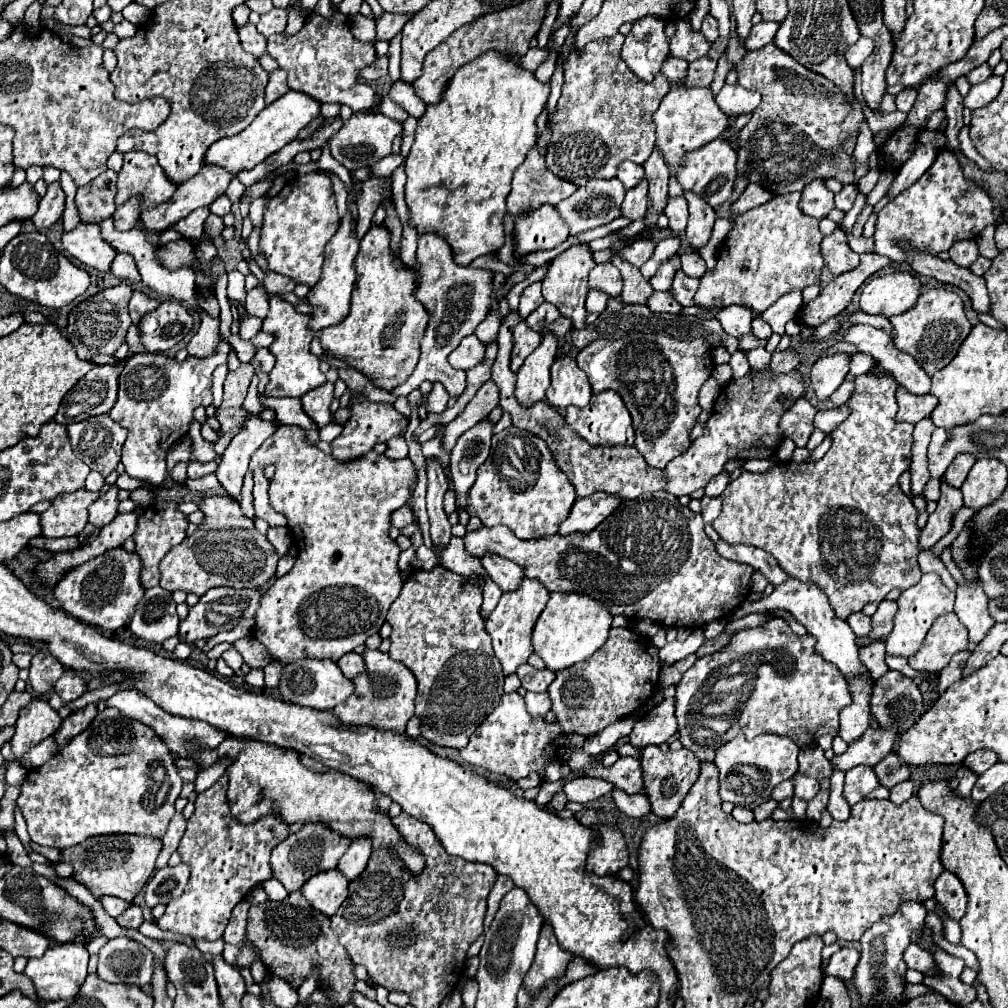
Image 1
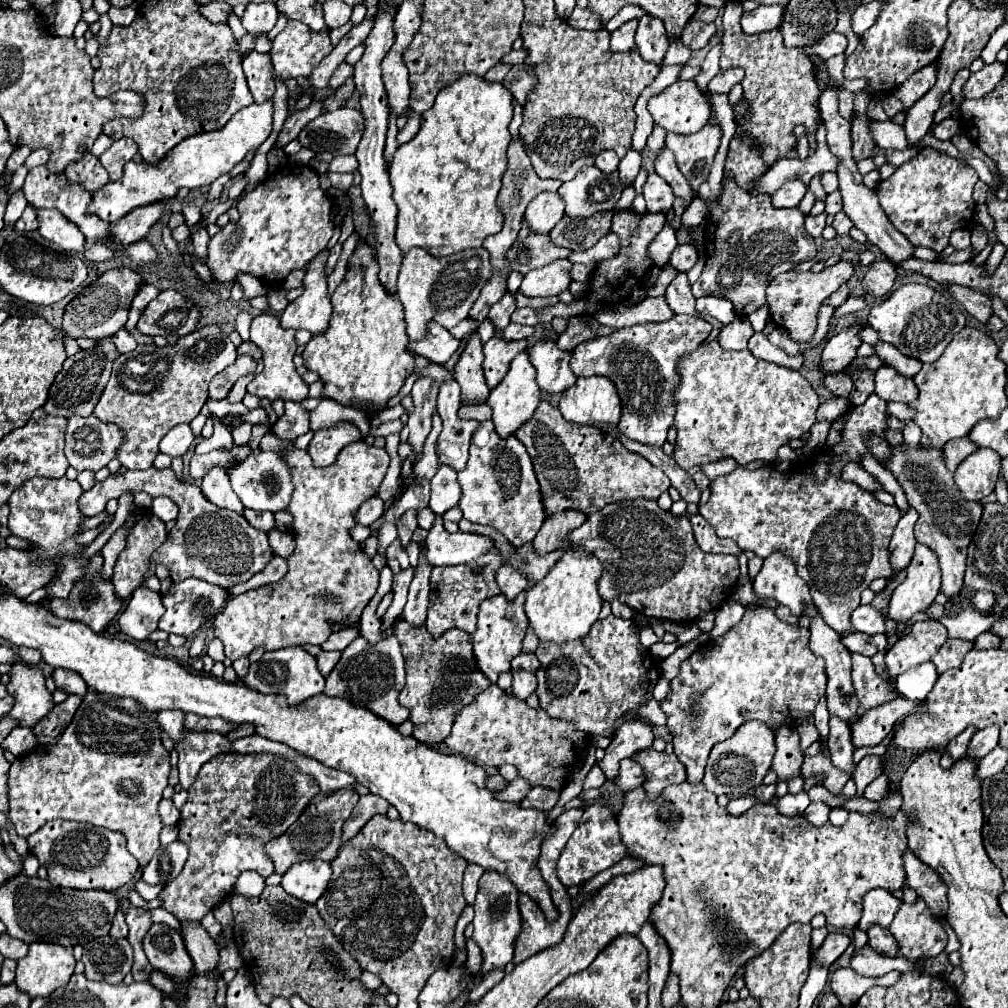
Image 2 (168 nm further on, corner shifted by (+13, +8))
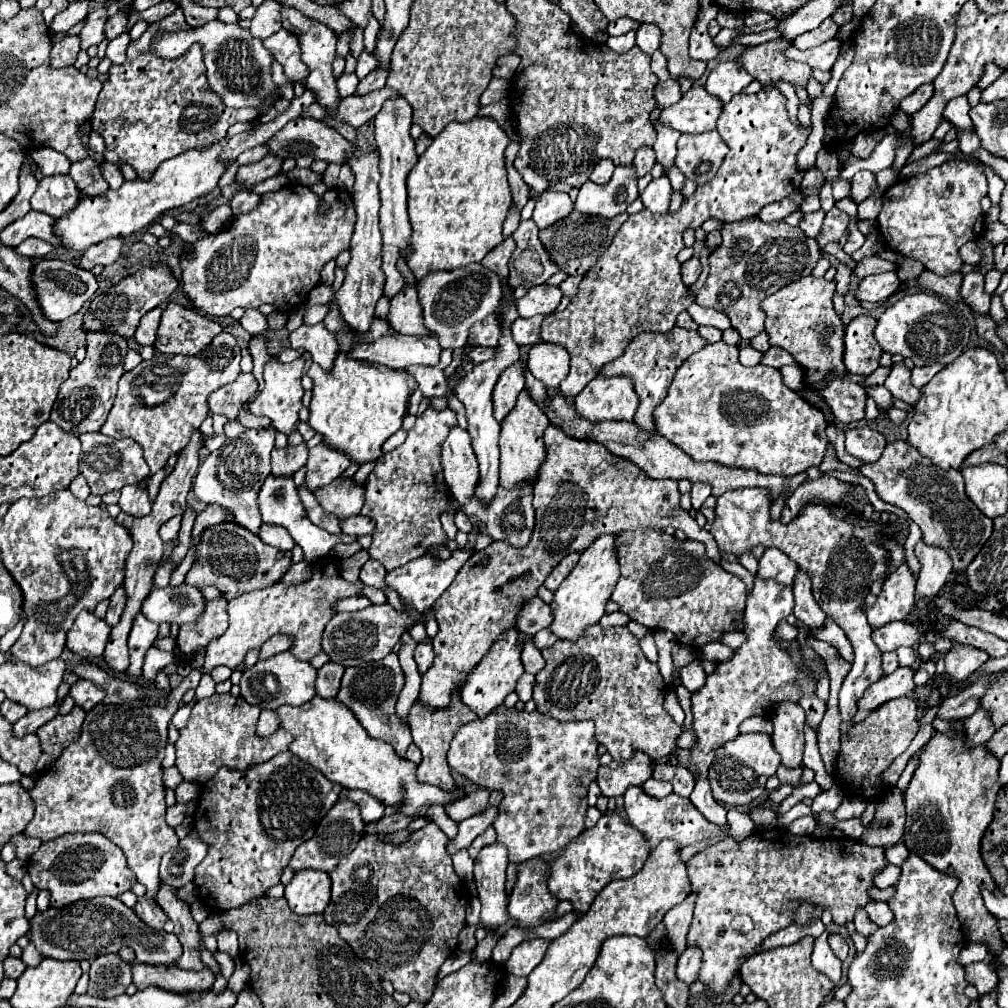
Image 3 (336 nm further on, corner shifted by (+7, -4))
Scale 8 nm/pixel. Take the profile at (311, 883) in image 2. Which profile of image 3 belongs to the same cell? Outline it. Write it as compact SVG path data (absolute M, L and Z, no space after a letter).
M319 870L295 872L293 880L285 886L289 908L297 914L319 914L329 904L329 874Z

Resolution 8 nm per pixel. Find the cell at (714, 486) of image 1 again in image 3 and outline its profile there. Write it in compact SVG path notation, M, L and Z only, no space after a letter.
M701 482L693 484L693 488L691 488L691 502L693 502L693 508L695 508L695 510L699 510L701 504L703 504L709 496L711 496L709 484L701 484Z

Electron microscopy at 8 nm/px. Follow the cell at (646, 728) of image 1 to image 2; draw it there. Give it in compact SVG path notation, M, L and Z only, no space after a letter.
M625 722L615 732L611 744L605 748L605 758L599 762L601 772L607 780L615 780L619 776L619 762L625 758L633 758L637 752L651 748L653 744L653 732L651 728L641 722Z

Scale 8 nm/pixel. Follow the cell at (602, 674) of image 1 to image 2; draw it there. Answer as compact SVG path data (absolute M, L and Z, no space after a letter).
M607 616L605 620L597 620L591 626L591 632L585 638L565 642L565 644L539 644L535 654L539 656L539 670L537 670L537 698L543 710L549 712L553 718L563 718L575 722L579 730L587 734L599 734L611 738L615 734L615 722L643 706L651 700L653 688L659 680L659 668L649 654L647 648L639 642L639 630L633 620L623 620L617 616Z

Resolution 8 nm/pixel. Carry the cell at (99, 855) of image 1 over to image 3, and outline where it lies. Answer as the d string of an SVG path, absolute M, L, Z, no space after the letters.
M99 832L67 834L59 836L57 840L43 842L29 858L27 870L39 890L51 892L51 906L55 908L95 896L119 896L131 890L131 886L137 882L127 866L123 850Z

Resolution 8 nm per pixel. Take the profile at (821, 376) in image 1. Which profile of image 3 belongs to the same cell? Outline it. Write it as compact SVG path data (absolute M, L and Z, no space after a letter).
M859 316L845 328L843 362L849 374L871 374L879 366L881 346L873 338L875 318Z

